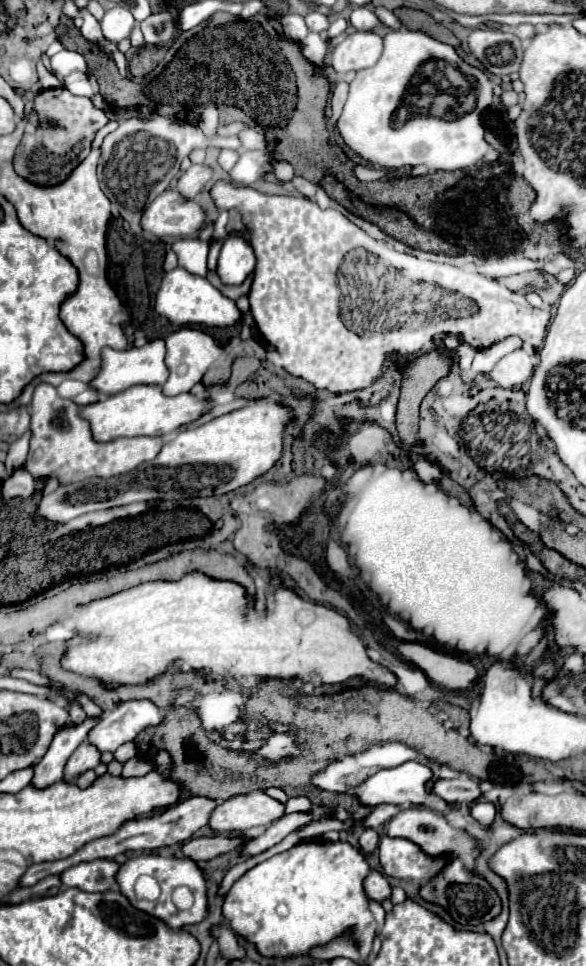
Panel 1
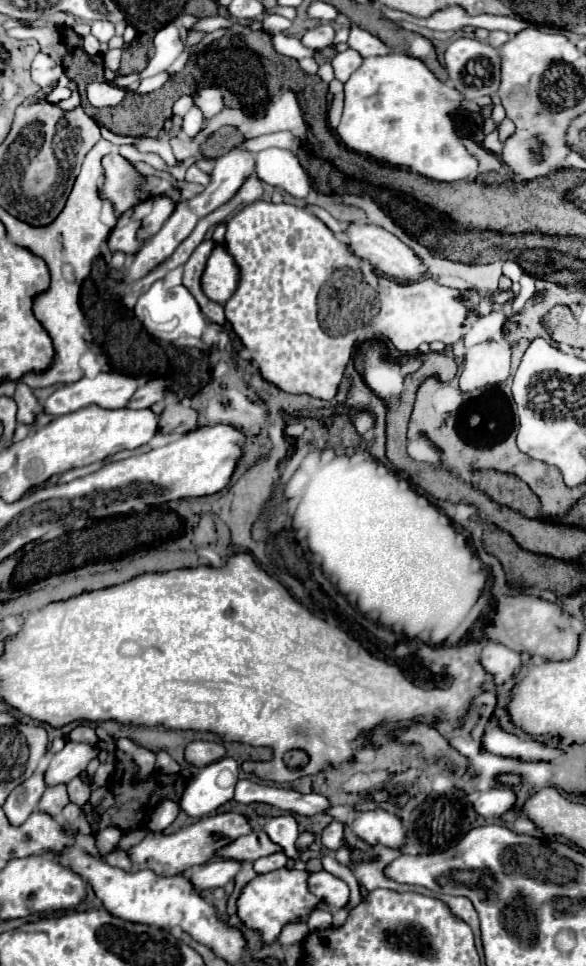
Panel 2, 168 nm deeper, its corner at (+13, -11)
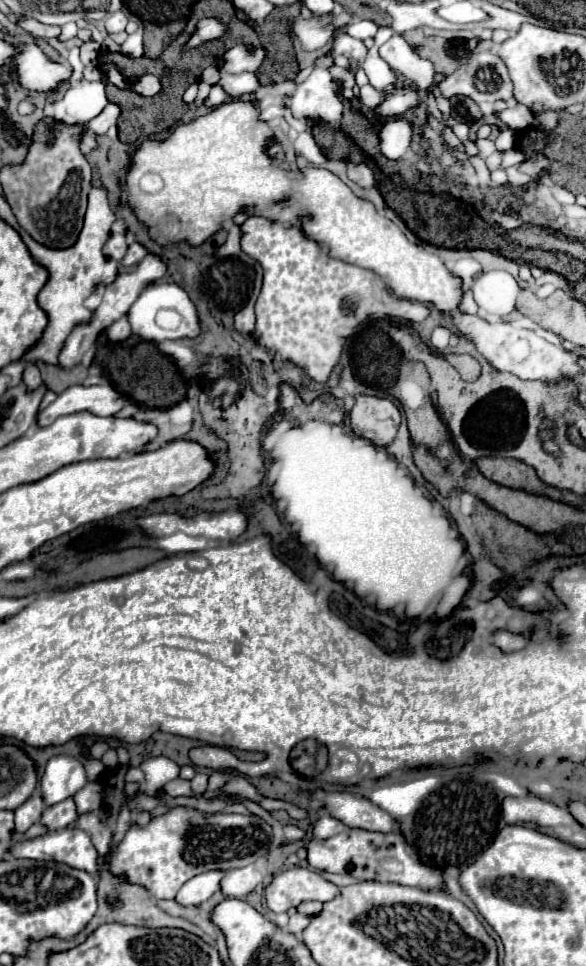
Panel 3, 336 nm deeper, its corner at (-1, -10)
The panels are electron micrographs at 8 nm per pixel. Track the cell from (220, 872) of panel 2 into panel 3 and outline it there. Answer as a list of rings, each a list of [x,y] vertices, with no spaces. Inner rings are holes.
[[[211,871],[211,873],[201,873],[191,877],[177,893],[175,901],[183,907],[187,905],[199,905],[207,901],[215,891],[219,891],[219,881],[225,875],[225,871]]]

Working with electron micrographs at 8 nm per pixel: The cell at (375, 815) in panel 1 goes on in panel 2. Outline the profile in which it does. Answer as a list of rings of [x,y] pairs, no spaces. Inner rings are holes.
[[[343,822],[329,824],[321,834],[321,842],[329,850],[339,850],[345,844],[345,824]]]

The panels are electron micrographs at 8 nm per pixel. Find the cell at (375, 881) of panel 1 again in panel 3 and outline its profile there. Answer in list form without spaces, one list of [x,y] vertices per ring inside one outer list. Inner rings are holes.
[[[293,867],[269,879],[265,887],[265,899],[271,911],[283,913],[299,905],[299,901],[329,901],[331,897],[335,897],[337,889],[337,885],[321,879],[317,873]]]

